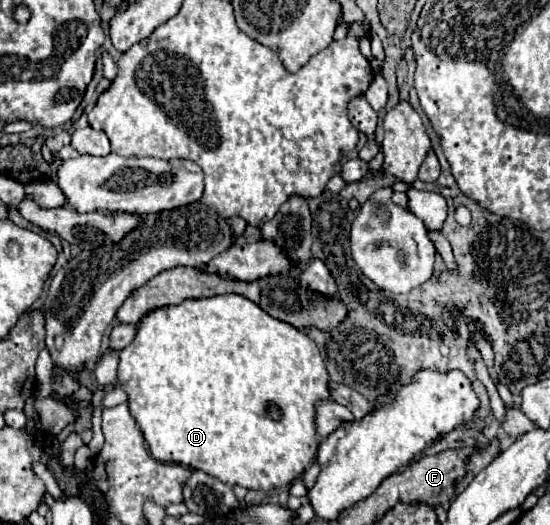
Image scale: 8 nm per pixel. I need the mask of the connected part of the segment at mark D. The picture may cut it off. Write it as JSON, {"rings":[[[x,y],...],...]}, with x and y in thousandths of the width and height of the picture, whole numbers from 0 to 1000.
{"rings":[[[391,562],[376,570],[336,570],[325,581],[285,585],[271,592],[249,615],[249,638],[242,653],[216,669],[216,695],[213,695],[213,726],[216,737],[231,749],[235,783],[245,794],[249,810],[260,821],[260,832],[271,848],[271,859],[282,874],[300,882],[325,882],[347,893],[365,893],[387,909],[398,909],[413,924],[438,924],[445,931],[478,931],[493,935],[504,928],[525,924],[540,905],[547,905],[576,863],[576,825],[573,825],[573,768],[580,760],[598,760],[595,726],[598,710],[587,695],[587,680],[580,680],[576,657],[558,642],[555,630],[507,611],[482,596],[467,577],[453,573],[442,562]]]}

